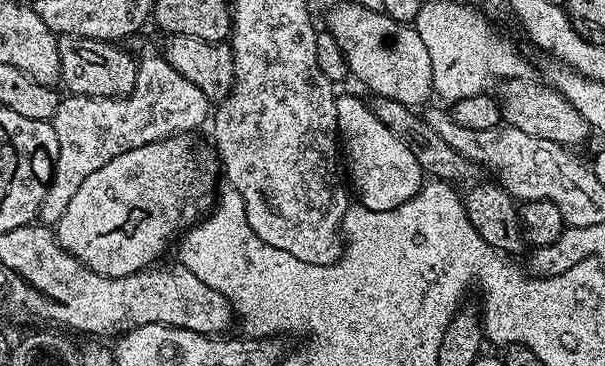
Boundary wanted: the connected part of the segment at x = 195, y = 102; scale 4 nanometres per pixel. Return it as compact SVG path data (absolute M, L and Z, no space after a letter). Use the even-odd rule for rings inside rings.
M162 54L141 57L138 60L136 86L125 98L63 95L58 101L58 109L52 121L58 139L58 158L54 162L54 176L38 210L41 223L47 226L57 225L64 210L68 210L68 202L72 202L76 190L80 190L84 178L88 178L88 174L94 173L95 170L100 170L104 162L112 162L116 154L124 154L124 150L136 150L136 146L160 142L169 136L193 133L195 131L193 128L200 127L205 120L207 123L211 116L212 101L206 97L204 90L192 86L192 82L188 82L184 74L177 72Z

